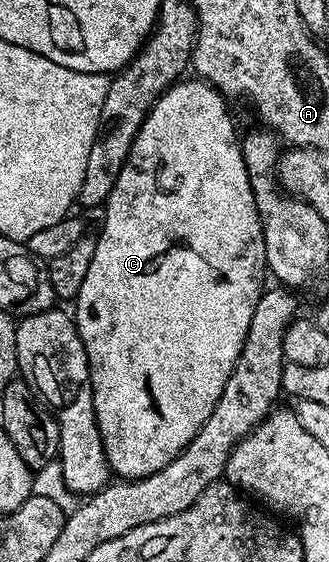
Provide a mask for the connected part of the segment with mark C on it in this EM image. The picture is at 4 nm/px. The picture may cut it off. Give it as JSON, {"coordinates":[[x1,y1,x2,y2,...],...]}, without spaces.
{"coordinates":[[191,77,188,83,183,82,172,83,145,117,133,141,129,157,113,185,111,196,106,201,107,216,103,219,103,232,95,239,95,252,89,273,85,273,81,293,73,301,75,328,79,330,79,336,85,345,95,420,105,445,105,457,125,479,144,479,146,475,157,473,162,467,169,465,169,461,176,459,189,445,189,441,193,441,201,425,205,425,209,413,213,413,225,389,225,381,229,381,233,373,233,365,241,353,245,333,249,333,249,321,253,321,253,309,257,309,257,301,265,287,263,278,266,280,269,275,261,216,255,207,255,194,251,191,251,182,245,169,243,148,237,135,235,139,235,123,227,108,228,100,219,94,216,87,198,78]]}

